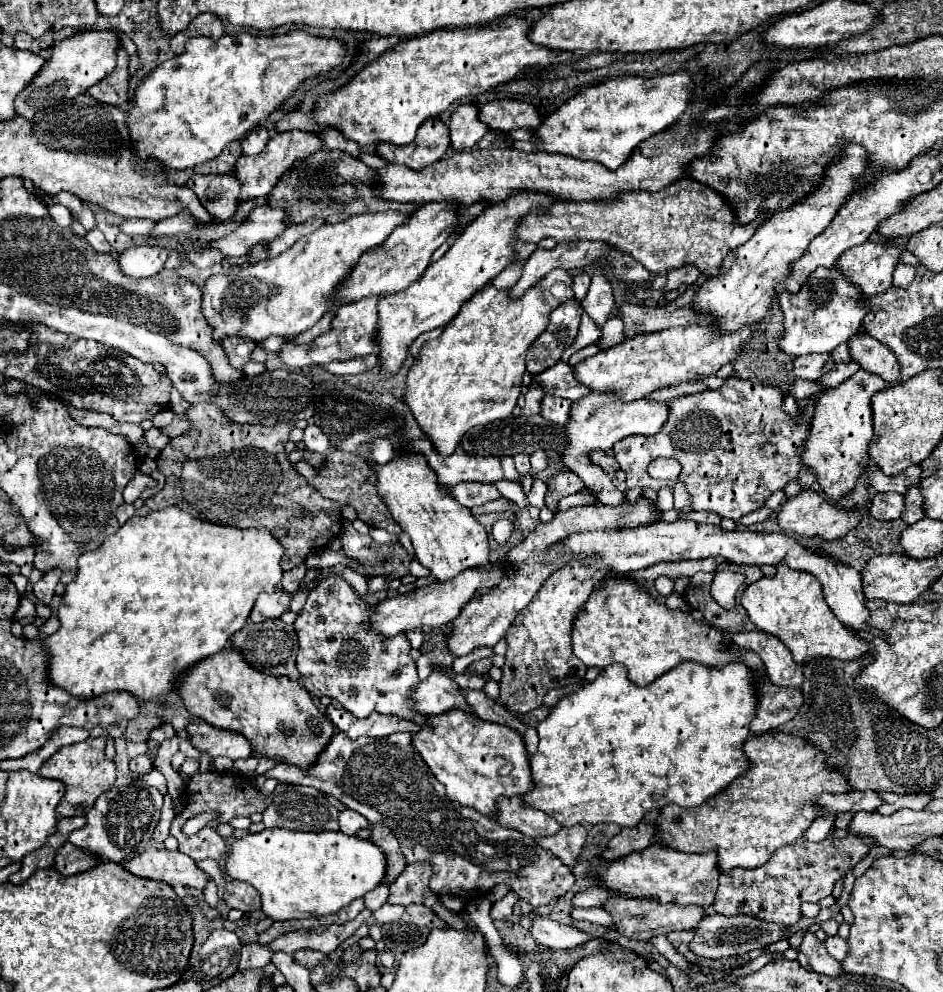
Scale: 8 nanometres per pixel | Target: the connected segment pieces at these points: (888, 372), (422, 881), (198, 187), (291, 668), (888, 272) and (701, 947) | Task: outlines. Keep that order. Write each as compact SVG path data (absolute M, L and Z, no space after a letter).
M859 332L849 338L849 354L857 364L861 364L863 370L881 376L887 382L899 380L897 356L873 336Z
M407 864L405 870L393 880L389 886L389 904L423 904L427 908L435 908L439 904L439 896L433 894L429 888L429 876L433 874L433 868L427 864Z
M203 174L203 176L193 176L191 180L187 180L187 184L191 184L195 194L203 198L205 210L217 222L225 222L235 214L239 206L237 202L239 182L233 176Z
M281 620L263 622L263 624L247 622L237 634L233 634L231 646L237 652L241 652L245 662L249 662L249 666L253 666L255 670L269 674L269 676L287 676L291 680L299 680L299 672L295 668L295 656L299 650L299 642L297 642L297 634L293 626Z
M865 242L839 256L835 266L861 290L863 298L883 294L891 286L895 264L899 264L899 256L905 250L889 246L891 242Z
M707 914L707 918L701 918L701 922L693 928L695 936L689 942L689 950L695 956L707 958L707 960L719 960L719 958L731 958L731 956L745 958L751 950L757 950L757 948L763 948L767 944L781 940L783 928L785 926L781 926L781 924L763 922L759 918L751 918L751 916L745 916L745 914L739 914L739 916Z

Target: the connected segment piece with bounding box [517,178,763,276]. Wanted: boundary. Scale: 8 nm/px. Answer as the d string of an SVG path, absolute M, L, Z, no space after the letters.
M681 178L681 182L673 182L673 186L665 186L665 190L659 190L659 192L633 190L633 194L617 194L617 198L611 204L605 204L599 200L553 202L549 210L529 210L529 214L517 226L517 238L525 242L539 242L543 238L553 238L557 242L601 240L601 242L611 242L615 248L627 252L629 256L639 260L649 272L655 272L655 274L691 264L691 266L697 266L701 274L715 276L721 268L723 258L737 246L745 244L761 224L763 224L761 216L747 226L735 224L733 208L725 202L725 198L719 192L713 192L691 178Z

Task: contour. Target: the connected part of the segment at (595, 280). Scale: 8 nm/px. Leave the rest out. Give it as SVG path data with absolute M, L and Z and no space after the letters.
M595 270L591 276L591 286L587 296L583 298L583 310L601 326L613 314L613 290L607 276L601 270Z

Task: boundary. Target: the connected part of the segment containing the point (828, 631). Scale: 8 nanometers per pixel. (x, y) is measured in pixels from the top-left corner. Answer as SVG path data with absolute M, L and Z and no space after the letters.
M781 564L781 566L777 566L775 576L763 576L759 582L753 582L751 586L747 586L745 592L741 594L741 604L757 628L777 636L791 650L797 664L807 664L811 658L835 658L835 660L847 662L847 660L857 660L867 652L867 644L861 642L859 638L855 638L855 634L851 634L835 618L835 614L829 610L829 606L823 598L821 584L807 572L791 570L785 564Z

